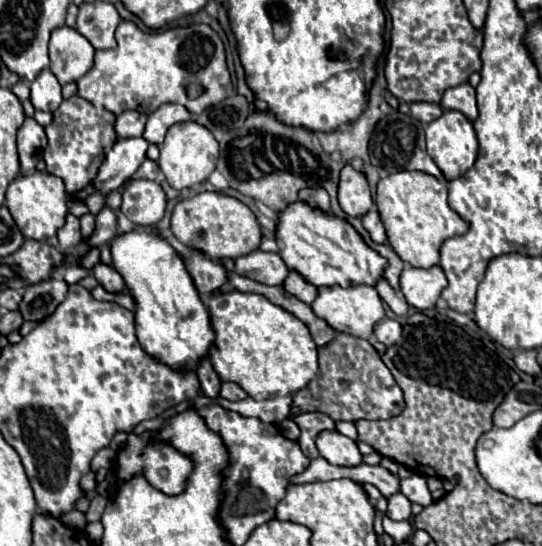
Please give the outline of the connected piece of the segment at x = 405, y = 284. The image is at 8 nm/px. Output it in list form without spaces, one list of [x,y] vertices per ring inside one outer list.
[[[432,266],[428,270],[422,268],[406,268],[400,276],[400,290],[406,296],[408,304],[416,310],[434,308],[448,280],[440,266]]]

